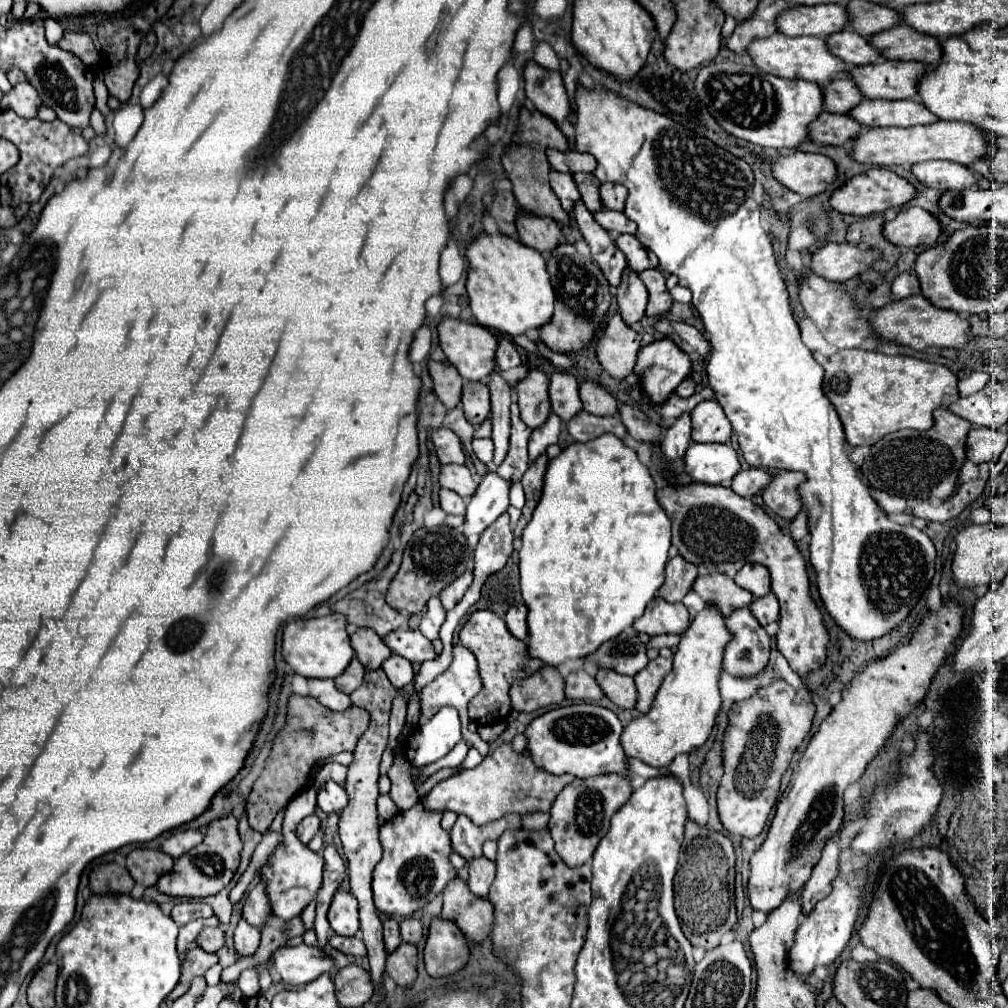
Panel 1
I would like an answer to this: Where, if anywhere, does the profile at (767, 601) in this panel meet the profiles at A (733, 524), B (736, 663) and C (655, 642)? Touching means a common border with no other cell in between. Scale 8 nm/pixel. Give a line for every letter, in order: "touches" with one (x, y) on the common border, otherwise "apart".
A: touches (778, 605)
B: touches (756, 619)
C: apart

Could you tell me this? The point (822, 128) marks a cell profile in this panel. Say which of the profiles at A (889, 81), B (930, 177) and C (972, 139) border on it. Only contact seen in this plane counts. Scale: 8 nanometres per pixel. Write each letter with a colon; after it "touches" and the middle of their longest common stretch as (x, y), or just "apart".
A: apart
B: apart
C: touches (855, 137)

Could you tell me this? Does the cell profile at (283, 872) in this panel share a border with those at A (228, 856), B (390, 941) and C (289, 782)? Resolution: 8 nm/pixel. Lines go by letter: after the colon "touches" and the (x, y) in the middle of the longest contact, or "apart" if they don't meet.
A: apart
B: apart
C: touches (297, 795)

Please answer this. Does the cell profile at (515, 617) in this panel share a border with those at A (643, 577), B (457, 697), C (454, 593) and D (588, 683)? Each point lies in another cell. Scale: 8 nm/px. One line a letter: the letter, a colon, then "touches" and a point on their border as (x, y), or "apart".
A: touches (526, 621)
B: apart
C: apart
D: apart

